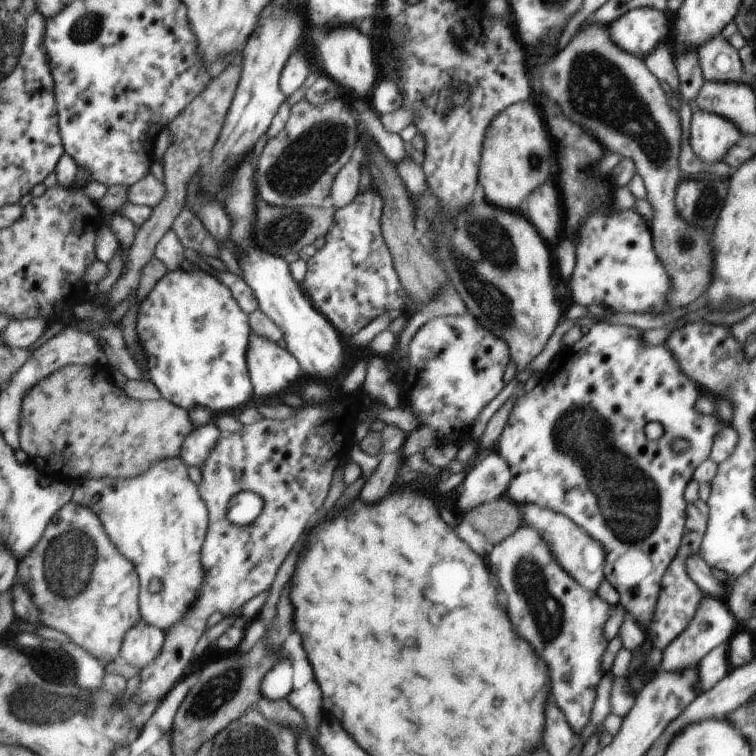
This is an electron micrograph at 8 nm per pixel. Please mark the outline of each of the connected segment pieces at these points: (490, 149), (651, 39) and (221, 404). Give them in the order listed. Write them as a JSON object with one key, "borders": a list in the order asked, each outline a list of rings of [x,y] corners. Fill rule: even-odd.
{"borders":[[[[527,100],[509,106],[509,110],[489,126],[489,142],[485,142],[485,158],[481,158],[479,184],[487,204],[505,206],[505,210],[523,209],[529,194],[547,182],[551,152],[551,140],[537,108]]],[[[639,8],[623,14],[609,24],[609,34],[617,46],[625,46],[629,54],[649,54],[669,34],[667,20],[661,10]]],[[[183,268],[169,272],[141,304],[136,331],[149,354],[148,374],[162,397],[187,411],[200,405],[234,416],[257,402],[248,370],[250,316],[217,276]]]]}

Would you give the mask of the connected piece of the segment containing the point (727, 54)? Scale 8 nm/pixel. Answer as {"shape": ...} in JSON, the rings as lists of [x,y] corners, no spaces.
{"shape":[[[716,36],[697,50],[702,78],[709,82],[733,82],[749,80],[741,68],[737,50],[731,48],[722,36]]]}

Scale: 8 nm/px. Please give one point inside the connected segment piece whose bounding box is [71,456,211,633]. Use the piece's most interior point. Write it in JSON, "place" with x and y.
{"place":[159,520]}

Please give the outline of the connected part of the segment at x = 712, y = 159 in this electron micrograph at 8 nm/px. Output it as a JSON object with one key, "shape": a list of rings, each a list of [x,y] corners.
{"shape":[[[695,110],[689,120],[689,146],[697,159],[705,164],[725,162],[729,150],[740,142],[739,130],[725,118]]]}

